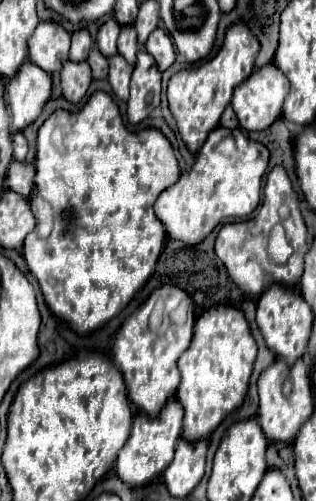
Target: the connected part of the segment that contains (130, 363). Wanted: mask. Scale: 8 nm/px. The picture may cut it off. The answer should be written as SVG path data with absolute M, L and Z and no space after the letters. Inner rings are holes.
M162 287L132 313L118 329L112 345L114 363L128 383L130 401L148 415L156 415L160 407L176 395L180 371L176 361L188 349L194 329L194 301L180 289Z

